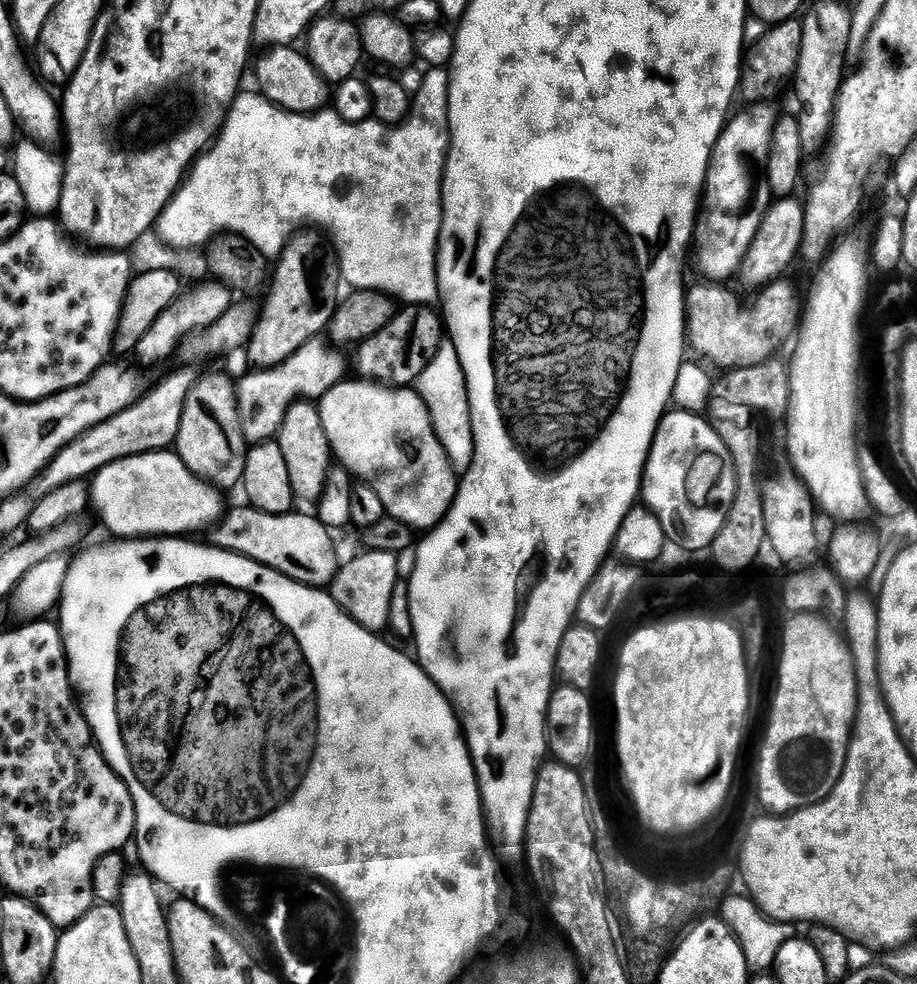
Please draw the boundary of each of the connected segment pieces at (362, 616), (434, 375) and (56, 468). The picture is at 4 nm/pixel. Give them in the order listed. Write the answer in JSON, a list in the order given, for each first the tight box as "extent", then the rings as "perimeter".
[{"extent":[330,550,396,633],"perimeter":[[[364,550],[361,556],[353,558],[349,564],[339,565],[336,577],[330,585],[330,594],[336,599],[336,605],[354,622],[361,624],[367,632],[383,633],[389,627],[391,598],[394,595],[396,573],[395,552]]]},{"extent":[418,342,474,474],"perimeter":[[[451,342],[441,343],[436,356],[421,374],[418,381],[418,395],[428,408],[432,428],[446,450],[452,469],[457,474],[467,472],[474,458],[474,434],[472,433],[466,378],[456,353],[456,347]]]},{"extent":[48,368,198,481],"perimeter":[[[180,368],[177,372],[172,372],[168,377],[165,378],[164,381],[161,382],[157,388],[152,388],[148,393],[145,394],[141,400],[136,400],[129,403],[123,410],[120,411],[116,416],[111,416],[108,420],[103,420],[101,424],[96,424],[93,428],[89,428],[88,431],[83,432],[82,435],[76,437],[75,440],[71,440],[69,444],[67,444],[61,452],[57,453],[55,459],[51,464],[48,465],[48,469],[51,474],[57,476],[58,479],[63,481],[65,478],[68,480],[84,480],[85,478],[91,478],[96,475],[97,472],[100,471],[101,468],[104,468],[110,462],[118,462],[122,458],[130,458],[131,456],[137,456],[138,454],[146,454],[147,452],[162,452],[168,449],[171,449],[173,445],[176,443],[176,439],[178,438],[178,426],[182,426],[182,410],[186,406],[186,398],[190,394],[190,390],[193,386],[196,385],[198,379],[198,372],[195,372],[192,368]]]}]

